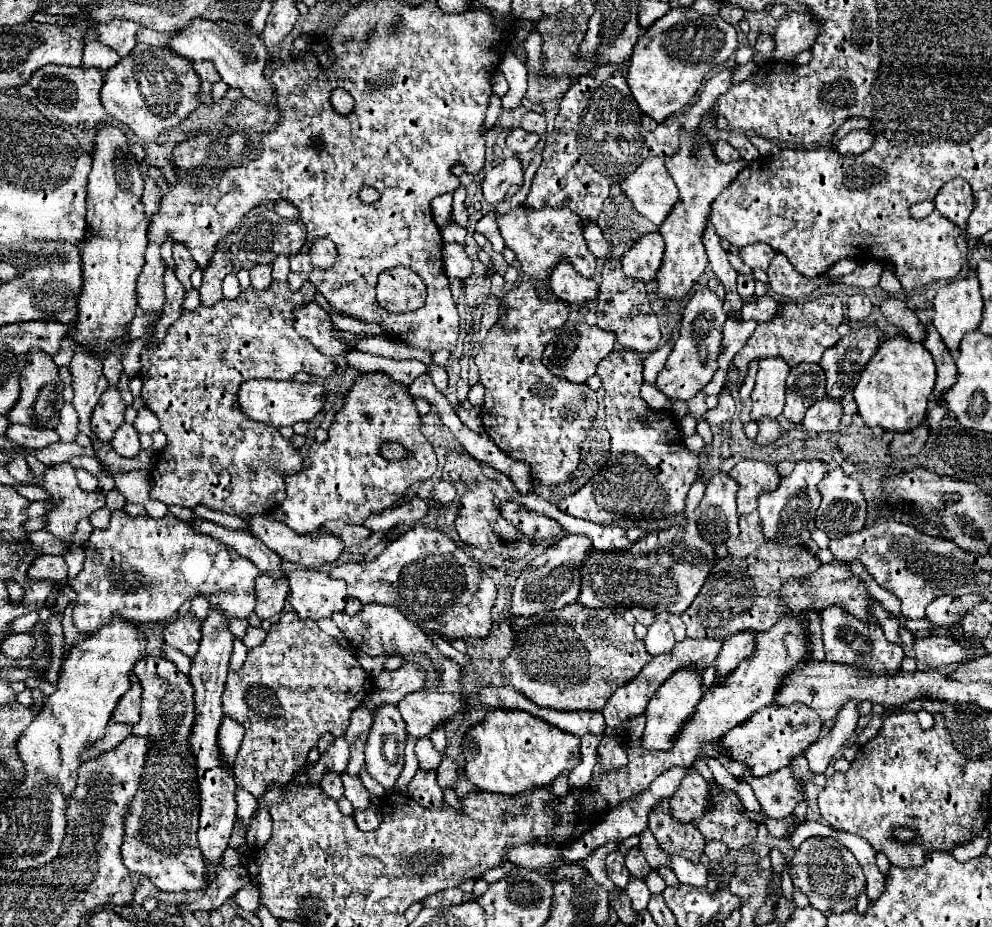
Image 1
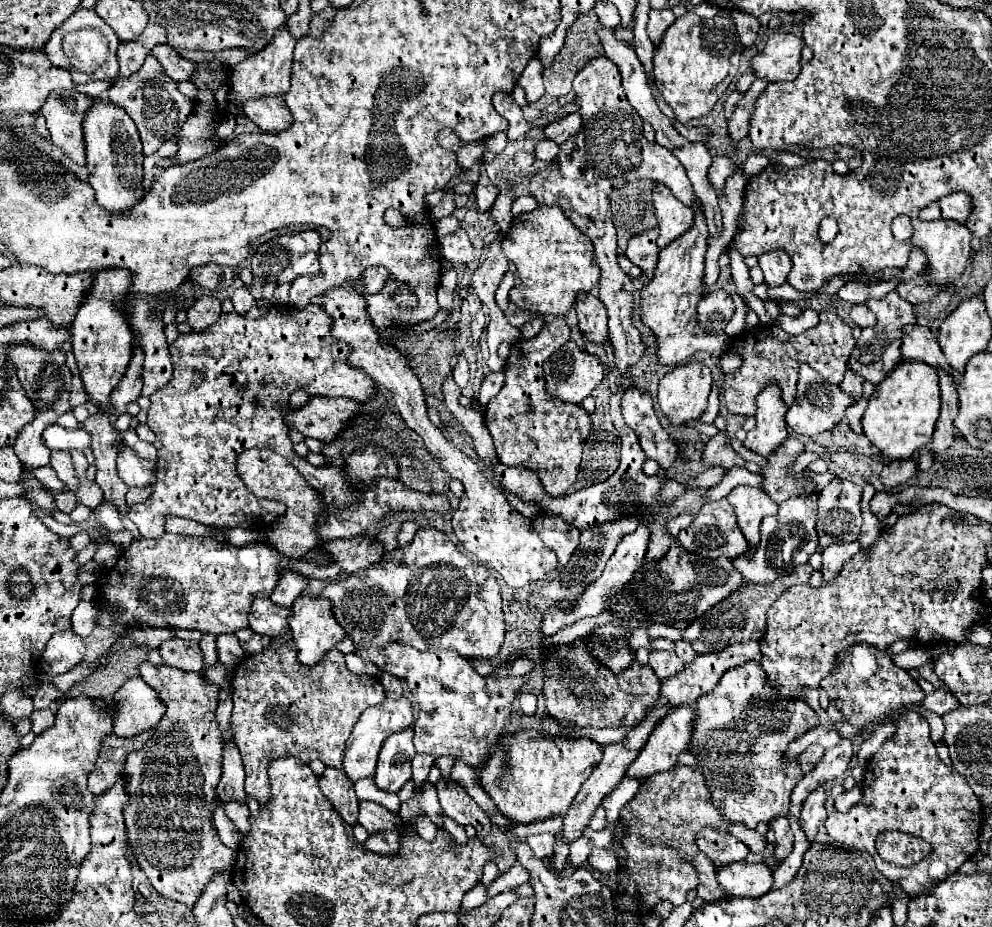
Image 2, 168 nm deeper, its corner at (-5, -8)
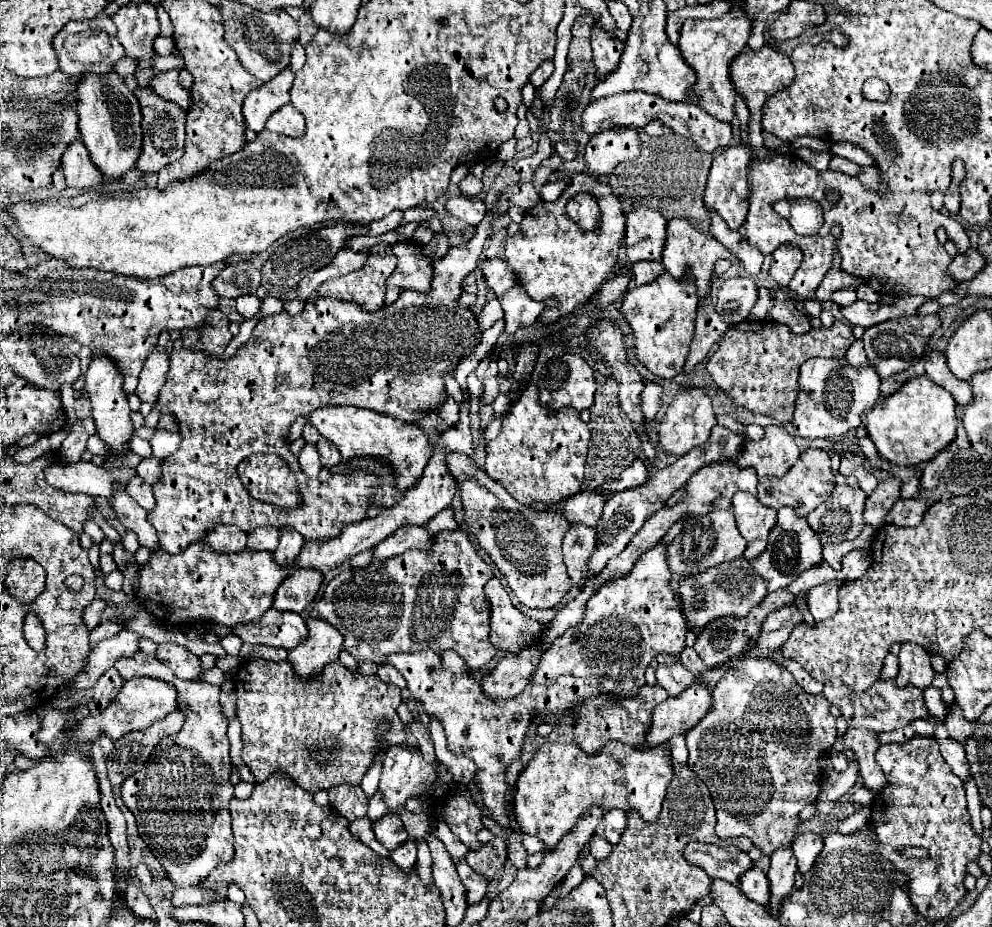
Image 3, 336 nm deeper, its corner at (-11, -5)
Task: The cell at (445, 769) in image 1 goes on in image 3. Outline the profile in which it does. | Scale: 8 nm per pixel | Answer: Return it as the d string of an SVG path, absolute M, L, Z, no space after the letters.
M497 837L495 841L483 845L479 851L475 853L467 853L465 857L467 865L479 873L481 877L485 877L487 883L493 881L495 873L503 867L503 863L507 861L507 847L505 847L505 841L501 837Z

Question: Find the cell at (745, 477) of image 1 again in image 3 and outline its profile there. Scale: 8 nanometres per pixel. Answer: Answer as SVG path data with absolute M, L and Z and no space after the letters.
M737 493L733 497L733 509L737 529L747 539L747 549L743 557L751 561L767 549L769 533L777 523L777 511L759 505L759 499L751 497L749 493Z

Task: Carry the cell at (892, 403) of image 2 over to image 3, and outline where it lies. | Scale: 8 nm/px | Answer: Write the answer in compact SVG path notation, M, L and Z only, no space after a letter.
M917 377L907 381L897 393L879 401L867 413L867 431L875 443L879 455L893 465L921 465L935 459L935 455L947 449L957 437L957 417L955 401L945 391L939 389L929 377Z

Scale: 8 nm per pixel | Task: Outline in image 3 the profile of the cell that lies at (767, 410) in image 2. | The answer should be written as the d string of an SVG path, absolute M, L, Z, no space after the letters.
M765 427L763 441L747 441L741 457L737 459L739 469L753 467L759 477L783 477L799 459L799 447L795 439L781 427Z

